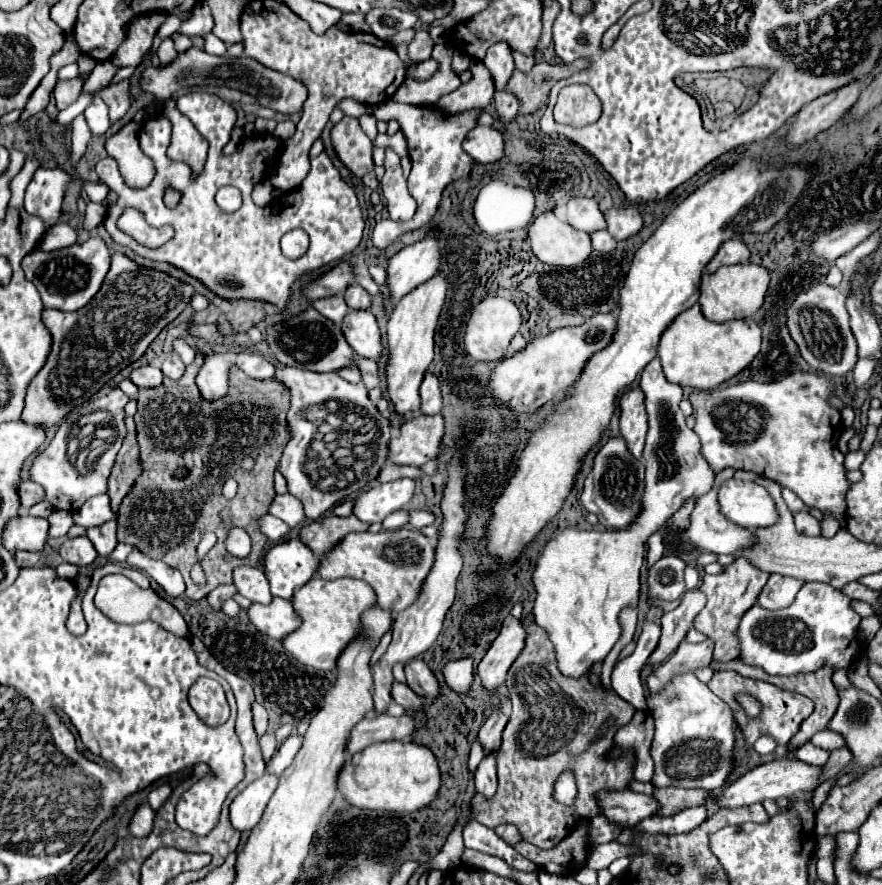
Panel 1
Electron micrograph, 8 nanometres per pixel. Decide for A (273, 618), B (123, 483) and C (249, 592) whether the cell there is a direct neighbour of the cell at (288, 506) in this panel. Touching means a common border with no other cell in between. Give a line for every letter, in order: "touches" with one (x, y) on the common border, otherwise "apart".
A: apart
B: apart
C: apart

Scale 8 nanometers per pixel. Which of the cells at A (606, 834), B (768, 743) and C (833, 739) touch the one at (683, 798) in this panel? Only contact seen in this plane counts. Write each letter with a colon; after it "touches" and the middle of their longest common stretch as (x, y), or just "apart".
A: apart
B: apart
C: apart

